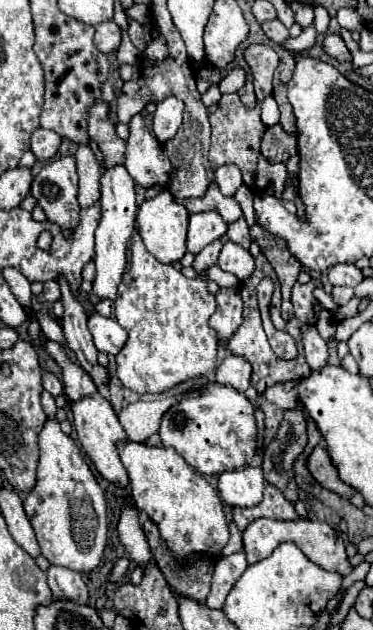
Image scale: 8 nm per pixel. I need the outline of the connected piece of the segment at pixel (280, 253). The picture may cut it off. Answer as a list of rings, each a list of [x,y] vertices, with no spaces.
[[[254,225],[250,229],[250,235],[260,245],[262,253],[266,255],[266,259],[270,261],[272,269],[278,275],[278,281],[282,287],[282,317],[286,321],[290,321],[292,319],[292,301],[290,301],[292,285],[296,283],[296,277],[302,271],[302,267],[300,267],[300,263],[296,263],[296,259],[292,259],[286,245],[278,239],[270,237],[260,225]]]

